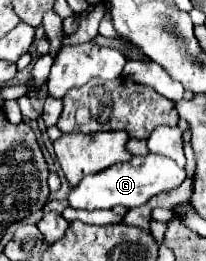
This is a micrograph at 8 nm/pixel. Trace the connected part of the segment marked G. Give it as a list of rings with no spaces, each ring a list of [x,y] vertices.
[[[147,154],[147,156],[133,156],[129,162],[113,164],[103,172],[91,174],[83,178],[79,186],[75,186],[69,194],[69,206],[71,208],[113,208],[113,206],[125,206],[125,208],[139,208],[149,198],[163,190],[171,190],[179,186],[185,180],[185,170],[179,168],[171,158],[159,156],[159,154]]]

